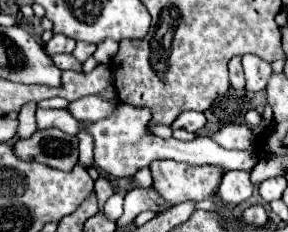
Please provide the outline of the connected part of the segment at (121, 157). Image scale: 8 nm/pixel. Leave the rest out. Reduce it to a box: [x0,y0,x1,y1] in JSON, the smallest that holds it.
[89,104,257,178]

